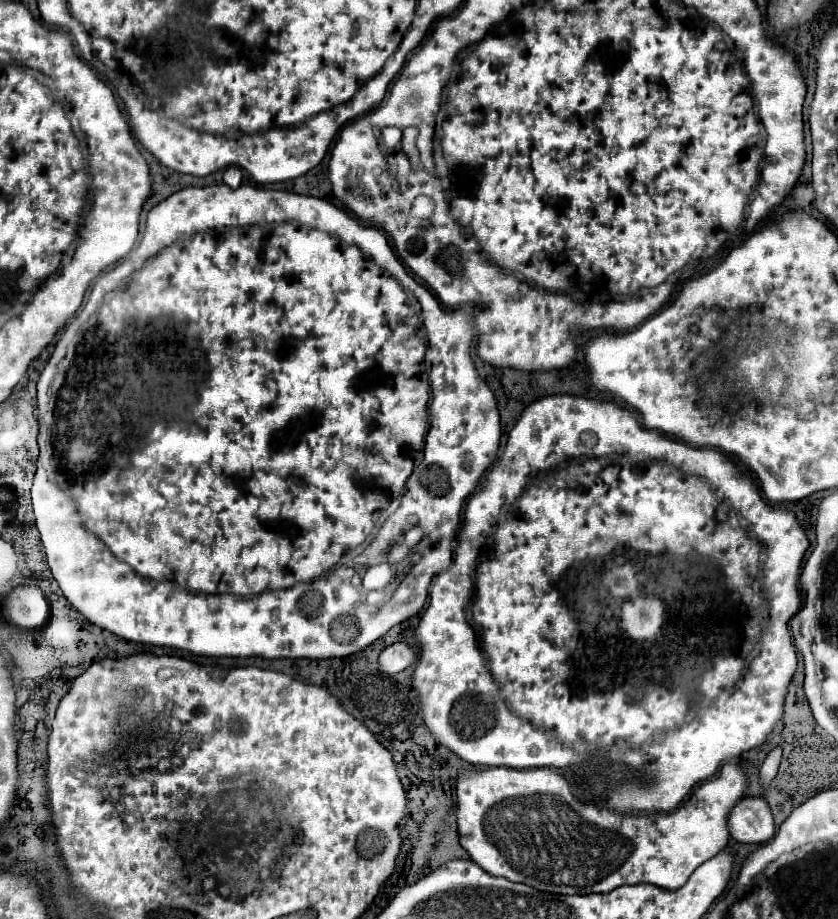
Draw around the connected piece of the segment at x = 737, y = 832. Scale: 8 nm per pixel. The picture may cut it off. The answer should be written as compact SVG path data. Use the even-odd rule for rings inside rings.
M759 796L743 798L729 814L729 832L737 842L767 842L773 838L773 814L769 804Z

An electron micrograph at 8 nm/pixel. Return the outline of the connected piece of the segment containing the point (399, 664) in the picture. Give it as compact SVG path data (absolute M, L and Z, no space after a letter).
M395 642L389 648L385 648L379 656L381 670L389 674L397 674L405 668L409 668L415 662L415 650L405 642Z

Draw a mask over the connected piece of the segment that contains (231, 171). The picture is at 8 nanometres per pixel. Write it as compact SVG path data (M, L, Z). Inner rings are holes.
M231 166L231 168L227 168L227 170L223 172L223 182L225 182L229 188L237 188L237 186L241 184L241 178L243 178L243 174L241 174L241 170L235 168L235 166Z

